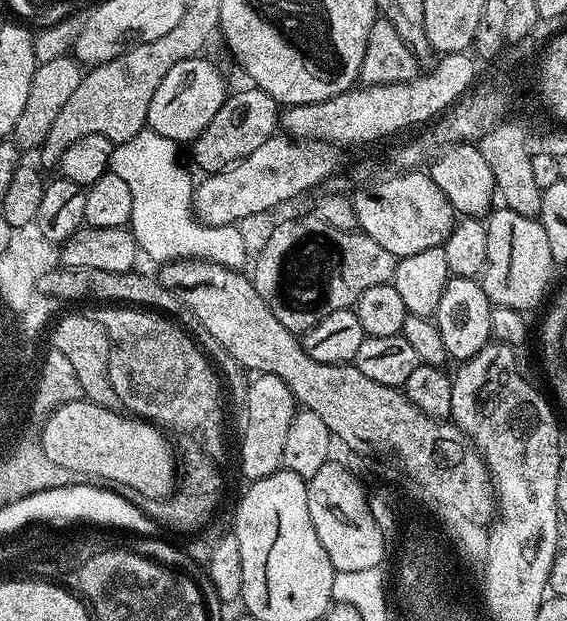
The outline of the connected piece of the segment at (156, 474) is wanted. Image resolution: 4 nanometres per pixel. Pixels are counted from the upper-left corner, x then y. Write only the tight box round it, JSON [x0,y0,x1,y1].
[41,398,176,499]

